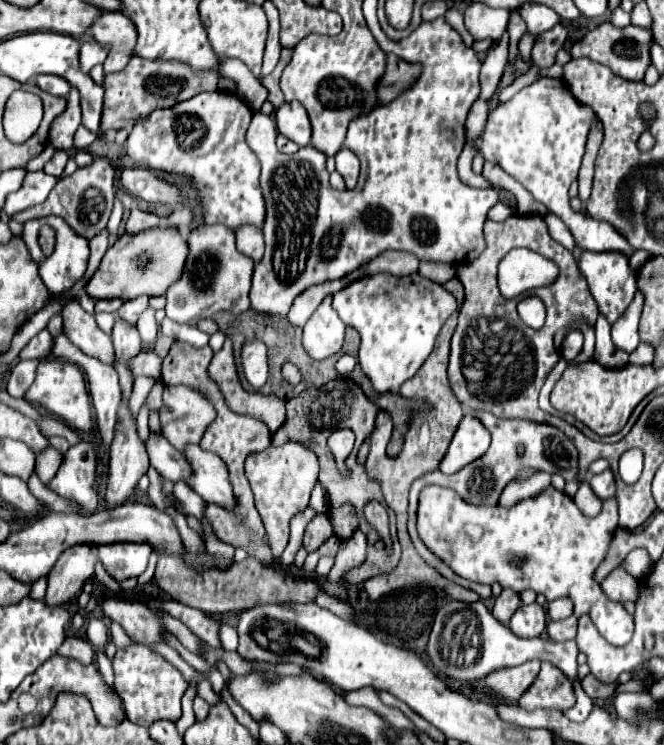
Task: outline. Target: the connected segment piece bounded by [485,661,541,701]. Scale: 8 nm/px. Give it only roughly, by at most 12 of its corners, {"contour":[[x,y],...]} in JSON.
{"contour":[[539,661],[497,669],[485,685],[507,701],[519,701],[535,681]]}

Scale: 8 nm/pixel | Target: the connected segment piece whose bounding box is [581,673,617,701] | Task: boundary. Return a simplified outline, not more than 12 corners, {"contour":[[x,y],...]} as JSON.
{"contour":[[591,673],[581,681],[593,701],[613,695],[617,683],[603,685]]}

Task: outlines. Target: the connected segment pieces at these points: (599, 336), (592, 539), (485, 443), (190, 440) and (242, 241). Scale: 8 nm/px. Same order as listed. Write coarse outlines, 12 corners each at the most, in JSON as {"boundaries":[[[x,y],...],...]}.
{"boundaries":[[[609,321],[595,323],[593,359],[605,367],[627,365],[629,353],[613,345]],[[549,485],[513,507],[421,491],[423,543],[457,575],[569,597],[615,647],[633,615],[593,581],[617,503]],[[465,415],[439,469],[457,473],[489,449],[491,433]],[[165,387],[163,437],[199,445],[215,409],[189,387]],[[241,225],[237,249],[255,263],[263,257],[263,233],[257,225]]]}

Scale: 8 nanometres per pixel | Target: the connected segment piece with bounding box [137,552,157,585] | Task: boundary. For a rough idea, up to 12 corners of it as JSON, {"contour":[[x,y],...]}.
{"contour":[[152,552],[145,573],[137,577],[139,585],[153,581],[157,554]]}

